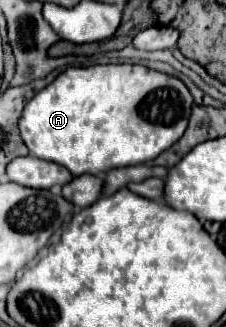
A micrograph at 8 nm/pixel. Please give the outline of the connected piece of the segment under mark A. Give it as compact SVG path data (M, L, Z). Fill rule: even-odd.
M145 66L67 68L29 100L19 132L33 156L65 166L73 176L101 176L113 168L153 160L173 146L187 128L193 104L179 78Z

